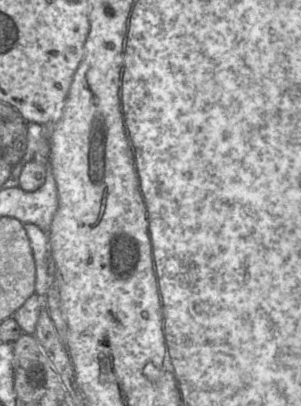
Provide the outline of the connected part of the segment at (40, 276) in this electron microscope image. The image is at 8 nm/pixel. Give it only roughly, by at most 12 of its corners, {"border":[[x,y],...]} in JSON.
{"border":[[24,223],[35,261],[35,294],[49,288],[48,234]]}

